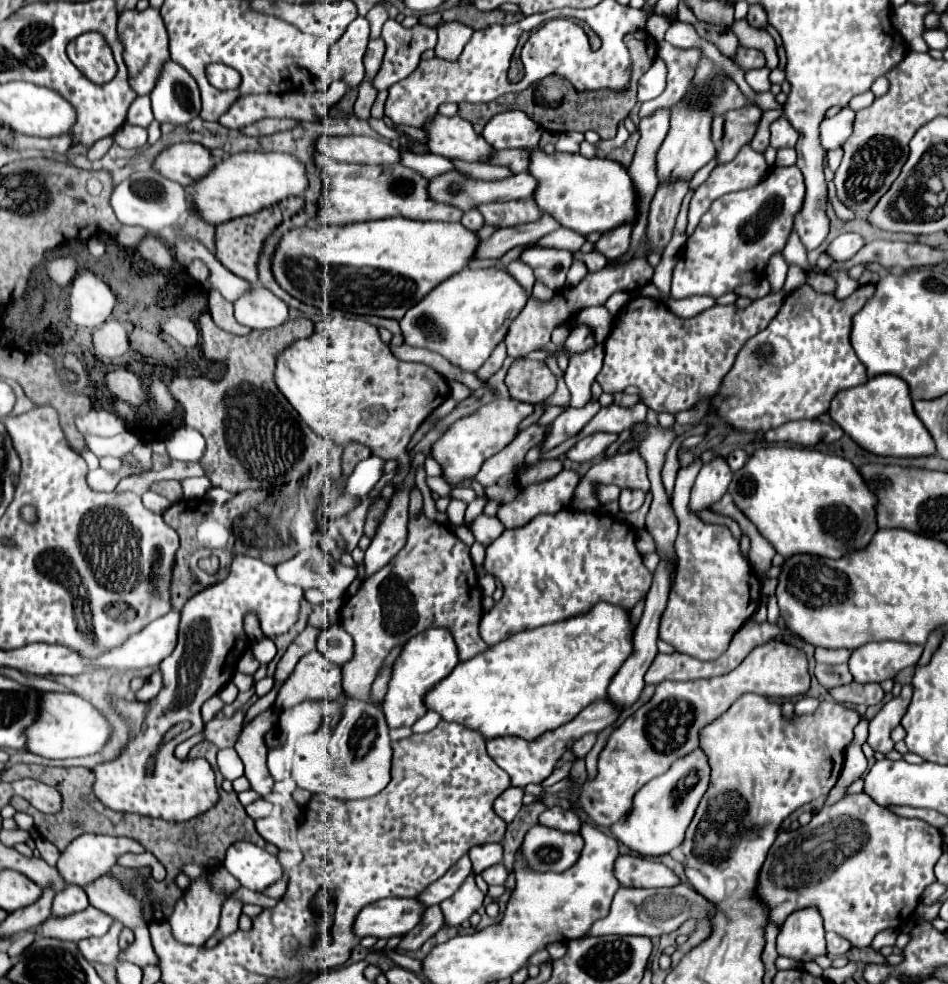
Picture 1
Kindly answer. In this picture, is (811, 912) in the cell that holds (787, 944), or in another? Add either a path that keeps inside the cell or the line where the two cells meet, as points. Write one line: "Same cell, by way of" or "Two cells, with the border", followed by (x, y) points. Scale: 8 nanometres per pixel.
Same cell, by way of (796, 940)

